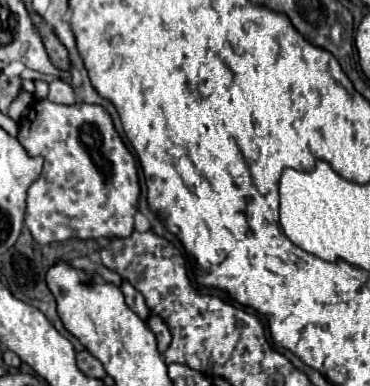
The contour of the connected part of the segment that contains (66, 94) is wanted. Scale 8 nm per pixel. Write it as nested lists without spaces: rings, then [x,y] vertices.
[[[54,79],[54,81],[48,85],[48,101],[64,103],[64,105],[74,105],[74,103],[76,103],[76,97],[74,97],[72,87],[70,87],[66,81]]]

